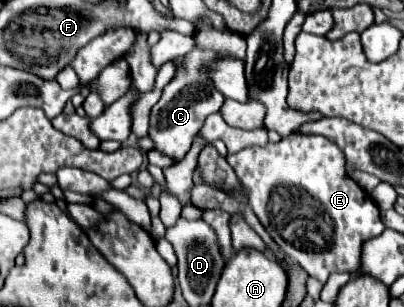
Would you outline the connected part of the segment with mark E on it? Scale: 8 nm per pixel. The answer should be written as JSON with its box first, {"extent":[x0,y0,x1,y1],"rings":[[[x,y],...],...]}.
{"extent":[227,136,385,284],"rings":[[[287,136],[279,144],[269,142],[263,148],[229,154],[227,162],[247,188],[249,206],[263,228],[293,262],[321,284],[333,272],[357,272],[363,242],[385,230],[379,208],[359,184],[349,180],[341,150],[325,136]]]}

